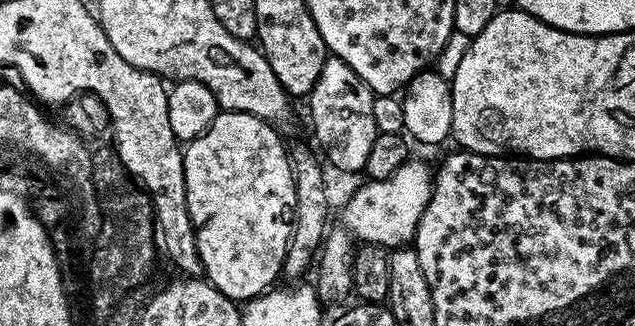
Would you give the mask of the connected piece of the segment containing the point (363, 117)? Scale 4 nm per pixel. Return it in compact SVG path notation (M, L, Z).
M328 56L325 67L321 67L321 75L309 94L311 101L311 125L315 128L315 137L323 148L322 156L332 161L343 173L359 173L365 167L365 159L369 159L369 151L373 148L373 139L377 132L373 119L373 103L376 94L369 86L339 57Z

